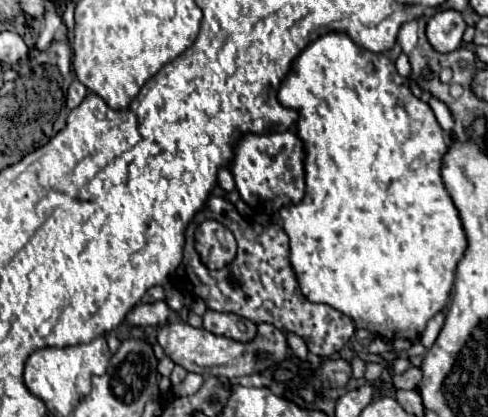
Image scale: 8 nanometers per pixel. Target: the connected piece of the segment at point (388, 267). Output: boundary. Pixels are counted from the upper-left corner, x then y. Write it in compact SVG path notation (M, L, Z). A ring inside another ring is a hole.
M329 32L313 40L293 60L289 74L279 86L277 98L285 108L291 108L299 114L297 136L305 144L305 184L307 184L305 196L301 202L287 204L281 208L281 224L283 224L285 234L289 236L289 246L291 246L291 264L297 274L297 280L301 282L301 290L305 298L309 302L321 302L321 304L333 306L335 310L351 316L357 328L367 328L377 336L385 336L387 340L393 340L393 338L417 340L421 332L425 330L429 318L433 318L447 304L451 288L453 288L457 262L461 260L467 248L467 238L465 238L459 212L441 182L441 156L447 150L447 142L431 106L411 94L407 78L397 74L395 64L389 58L389 52L375 54L365 48L359 48L345 32Z

